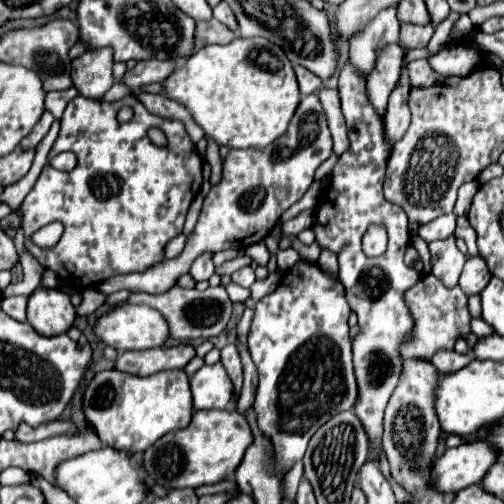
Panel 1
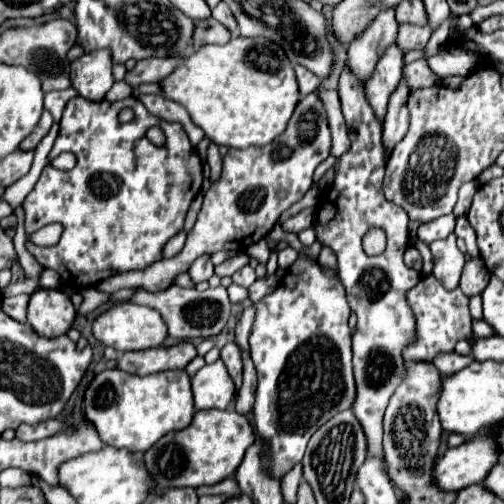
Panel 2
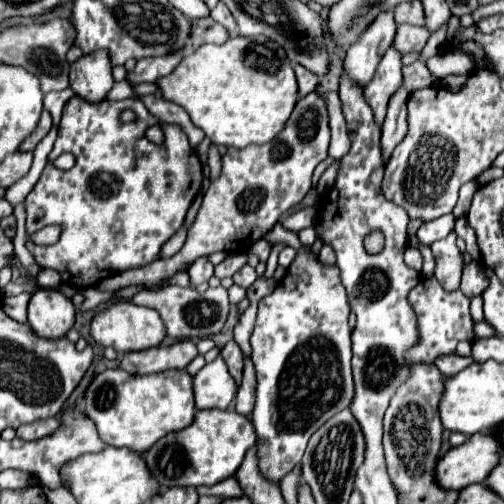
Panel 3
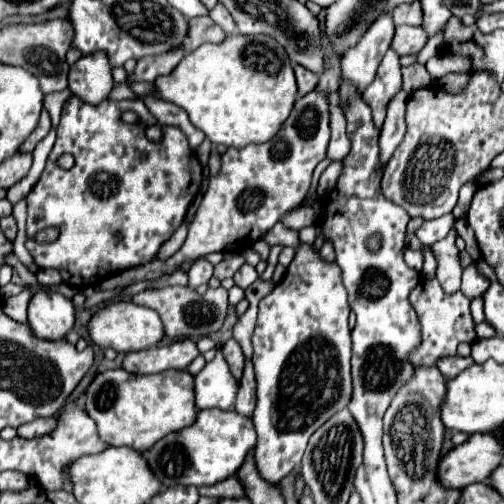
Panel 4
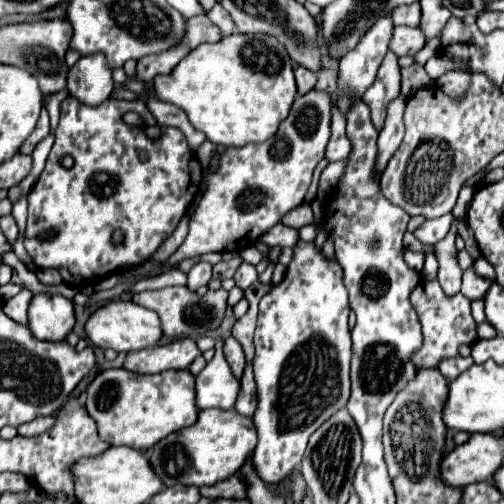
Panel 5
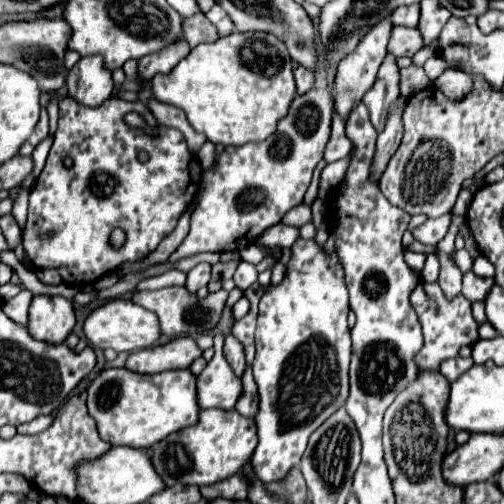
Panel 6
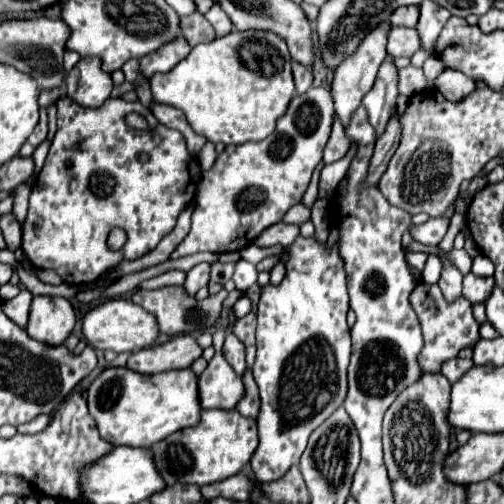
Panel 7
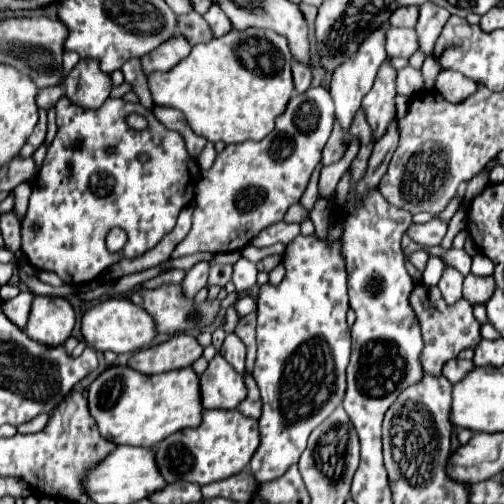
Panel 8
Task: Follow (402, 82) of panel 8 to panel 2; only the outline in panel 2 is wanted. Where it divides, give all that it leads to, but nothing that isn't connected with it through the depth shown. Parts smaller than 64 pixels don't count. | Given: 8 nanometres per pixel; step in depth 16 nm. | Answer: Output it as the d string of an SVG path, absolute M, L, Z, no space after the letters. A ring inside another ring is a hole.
M416 60L408 66L404 66L404 78L406 78L406 84L408 84L408 90L416 90L416 88L426 88L426 86L432 86L432 84L438 84L440 78L434 76L428 68L428 64L424 60Z

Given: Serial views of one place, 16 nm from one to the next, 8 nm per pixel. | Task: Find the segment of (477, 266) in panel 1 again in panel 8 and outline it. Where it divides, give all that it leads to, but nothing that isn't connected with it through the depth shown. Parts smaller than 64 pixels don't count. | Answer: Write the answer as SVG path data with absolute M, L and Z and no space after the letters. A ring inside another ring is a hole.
M468 274L464 278L464 298L470 304L486 304L492 296L492 290L496 290L492 276L474 276Z

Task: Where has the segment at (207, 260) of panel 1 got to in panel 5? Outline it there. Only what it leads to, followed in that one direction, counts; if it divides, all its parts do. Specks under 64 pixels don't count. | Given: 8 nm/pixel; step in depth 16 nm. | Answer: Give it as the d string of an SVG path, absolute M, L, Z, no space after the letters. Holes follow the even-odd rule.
M198 262L190 272L188 272L188 284L186 288L196 292L200 286L206 286L212 278L212 264L208 262Z

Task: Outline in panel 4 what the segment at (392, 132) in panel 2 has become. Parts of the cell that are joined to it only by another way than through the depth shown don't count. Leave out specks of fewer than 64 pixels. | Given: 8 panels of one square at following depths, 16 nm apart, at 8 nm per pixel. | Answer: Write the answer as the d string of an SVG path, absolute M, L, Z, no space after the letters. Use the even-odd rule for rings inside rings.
M400 90L398 96L388 104L388 116L380 130L380 168L384 168L392 156L392 152L398 148L398 144L404 138L406 124L404 124L404 110L406 110L406 94Z

